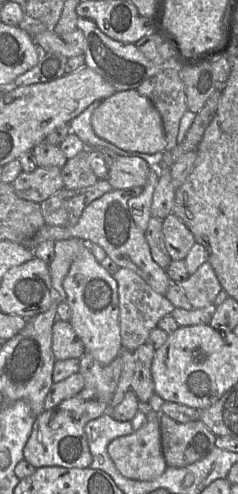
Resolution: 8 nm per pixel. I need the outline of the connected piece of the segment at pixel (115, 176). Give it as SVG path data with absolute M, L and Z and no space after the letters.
M117 155L109 166L108 181L113 189L143 187L149 177L150 166L137 156Z

